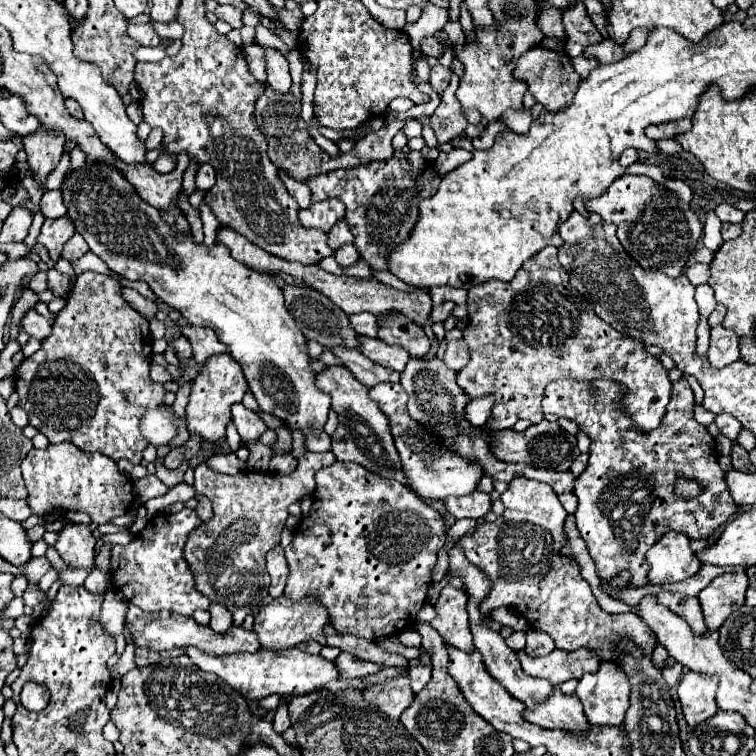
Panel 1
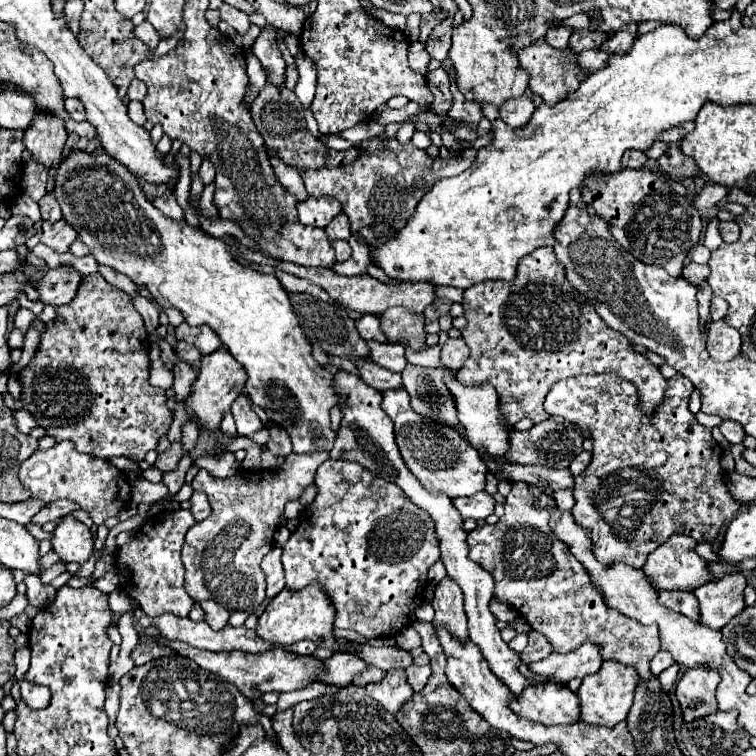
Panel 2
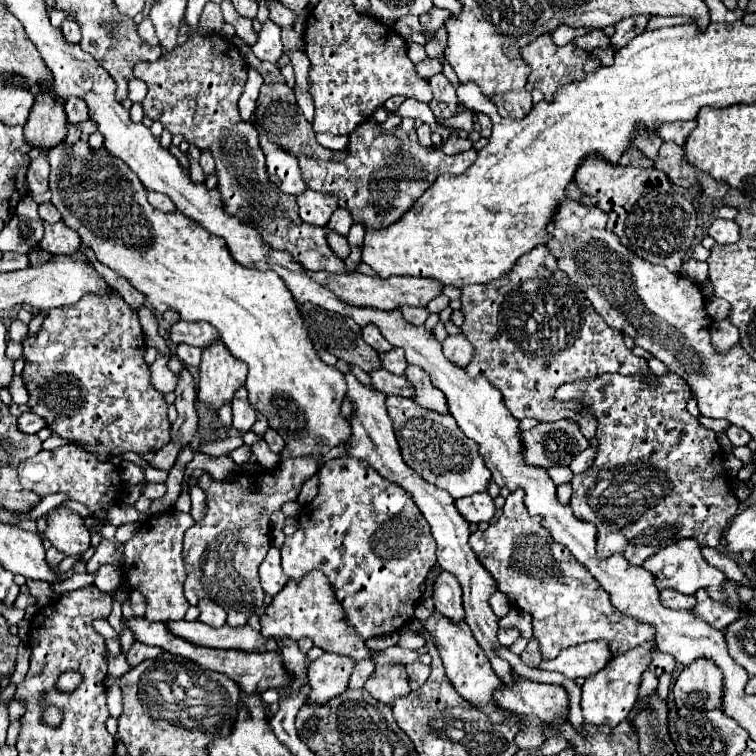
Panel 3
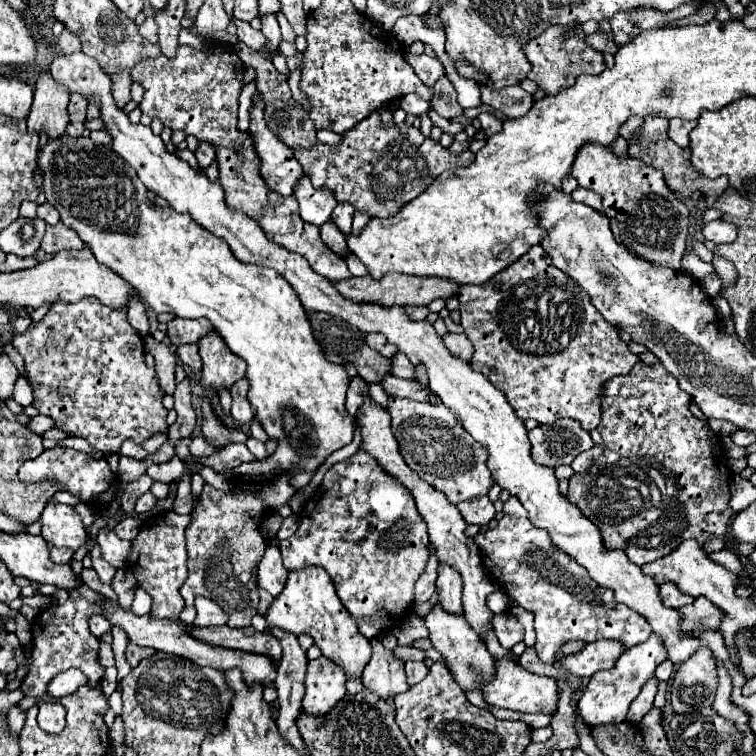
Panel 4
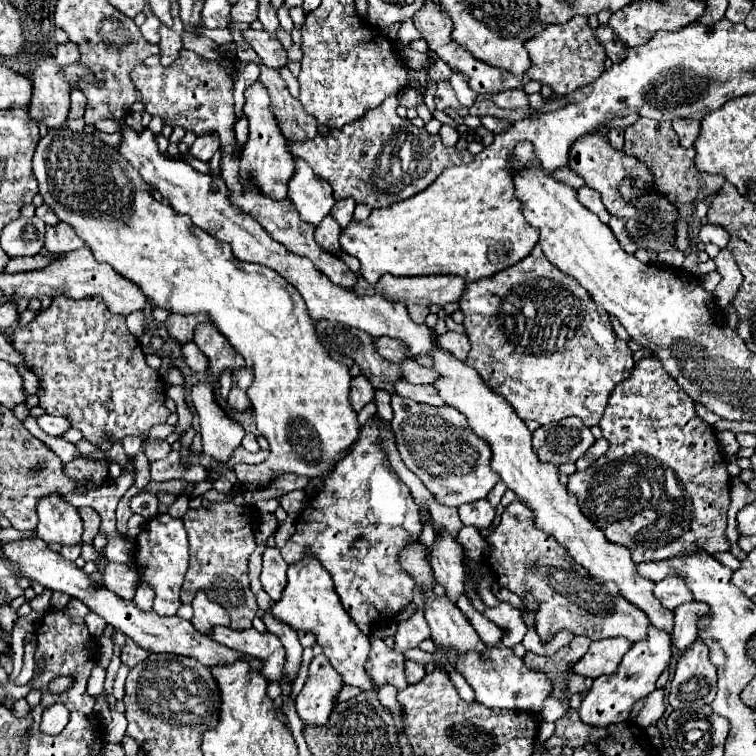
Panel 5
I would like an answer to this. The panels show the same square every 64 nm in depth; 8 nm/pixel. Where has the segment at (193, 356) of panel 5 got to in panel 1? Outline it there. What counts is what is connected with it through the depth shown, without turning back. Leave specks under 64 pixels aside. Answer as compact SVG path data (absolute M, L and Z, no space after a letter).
M180 336L180 338L172 340L168 344L168 348L172 348L178 358L192 358L192 346L188 344L188 338L186 336Z

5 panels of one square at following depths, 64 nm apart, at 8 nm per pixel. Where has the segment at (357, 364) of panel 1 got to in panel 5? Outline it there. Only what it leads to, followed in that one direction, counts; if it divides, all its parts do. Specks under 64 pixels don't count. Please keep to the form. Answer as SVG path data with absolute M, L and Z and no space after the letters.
M396 380L394 392L400 394L402 398L412 398L432 406L444 406L444 400L440 400L440 394L428 384L408 384L406 380Z

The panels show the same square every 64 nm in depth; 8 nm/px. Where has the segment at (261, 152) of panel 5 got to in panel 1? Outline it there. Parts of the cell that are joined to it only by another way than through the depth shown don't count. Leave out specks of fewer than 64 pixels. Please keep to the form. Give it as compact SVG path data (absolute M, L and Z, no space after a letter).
M280 172L280 178L282 178L282 182L286 184L286 190L290 192L290 196L294 196L294 198L296 198L298 206L300 206L300 208L310 208L310 204L312 204L310 188L308 188L306 184L296 182L292 176L286 176L284 172Z

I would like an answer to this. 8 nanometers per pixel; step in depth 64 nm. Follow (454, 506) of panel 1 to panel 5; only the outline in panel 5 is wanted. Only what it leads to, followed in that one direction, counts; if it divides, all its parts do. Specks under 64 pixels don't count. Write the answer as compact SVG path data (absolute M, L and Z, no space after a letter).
M484 498L484 500L476 500L472 504L462 504L458 508L460 512L460 520L466 524L466 526L476 526L478 530L482 528L488 528L496 516L494 508L490 506L490 502Z

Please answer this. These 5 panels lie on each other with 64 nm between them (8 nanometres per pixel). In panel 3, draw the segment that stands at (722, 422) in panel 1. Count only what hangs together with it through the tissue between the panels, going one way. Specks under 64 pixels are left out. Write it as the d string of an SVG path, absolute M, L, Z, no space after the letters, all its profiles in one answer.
M732 424L726 428L726 436L730 438L732 446L746 446L752 438L744 428L738 428L738 426L732 426Z

